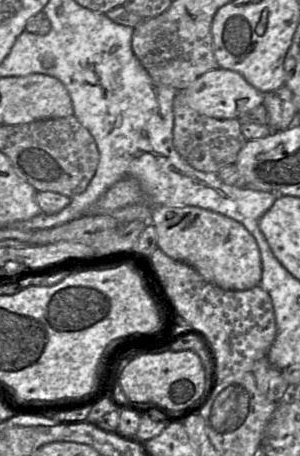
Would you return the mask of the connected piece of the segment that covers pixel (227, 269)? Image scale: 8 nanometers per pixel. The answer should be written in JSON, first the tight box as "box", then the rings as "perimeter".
{"box":[151,206,262,291],"perimeter":[[[154,206],[151,223],[156,229],[158,248],[172,259],[189,264],[209,282],[230,291],[244,291],[259,286],[262,277],[260,251],[255,238],[241,223],[219,213],[192,206]]]}

